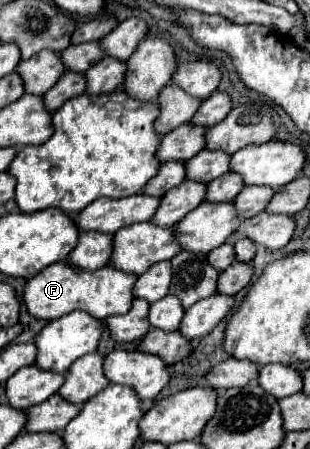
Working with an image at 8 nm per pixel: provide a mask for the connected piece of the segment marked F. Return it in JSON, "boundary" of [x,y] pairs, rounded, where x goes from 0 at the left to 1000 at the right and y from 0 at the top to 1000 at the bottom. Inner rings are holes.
{"boundary":[[[216,581],[158,590],[158,599],[139,599],[119,608],[119,617],[94,621],[74,644],[74,675],[87,679],[94,702],[119,710],[190,710],[197,702],[216,702],[242,688],[274,693],[300,706],[319,706],[326,715],[352,702],[403,702],[423,688],[423,644],[435,630],[435,612],[377,604],[365,595],[326,595],[306,604],[255,604]]]}

